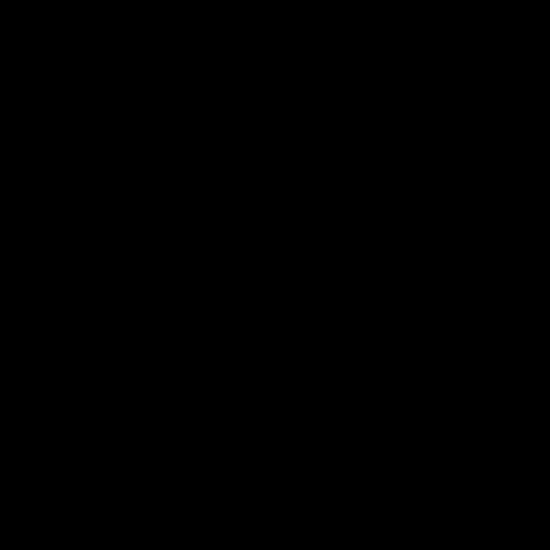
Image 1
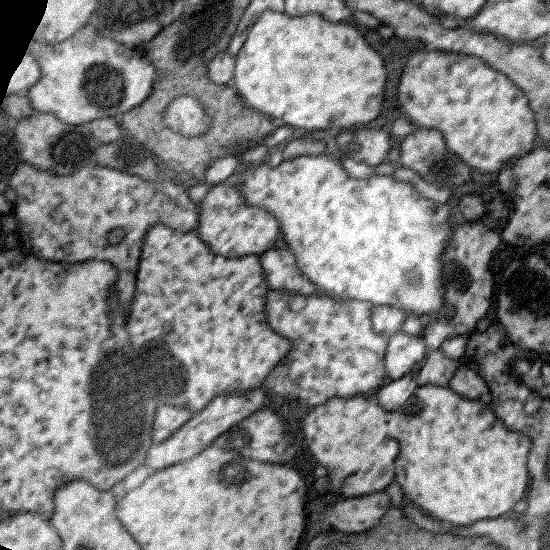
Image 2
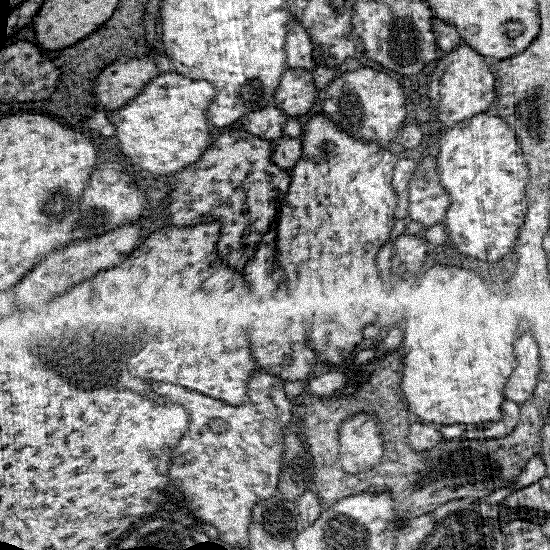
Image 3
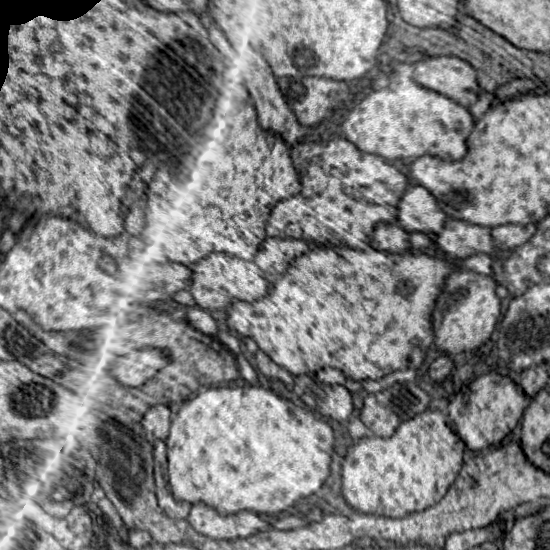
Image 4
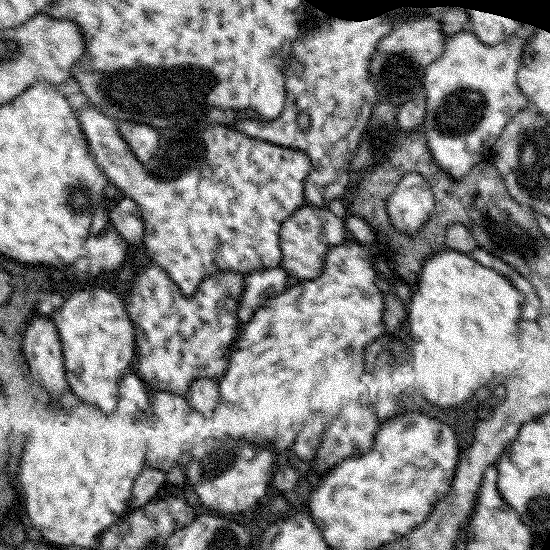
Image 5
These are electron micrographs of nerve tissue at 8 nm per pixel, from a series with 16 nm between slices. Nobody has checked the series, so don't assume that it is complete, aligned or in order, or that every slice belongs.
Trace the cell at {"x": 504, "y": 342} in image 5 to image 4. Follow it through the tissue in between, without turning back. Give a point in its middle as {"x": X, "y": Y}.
{"x": 245, "y": 450}

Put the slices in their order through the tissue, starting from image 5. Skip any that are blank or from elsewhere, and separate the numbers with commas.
5, 3, 2, 4

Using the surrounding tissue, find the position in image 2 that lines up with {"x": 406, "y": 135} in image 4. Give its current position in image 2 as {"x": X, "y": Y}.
{"x": 362, "y": 424}

